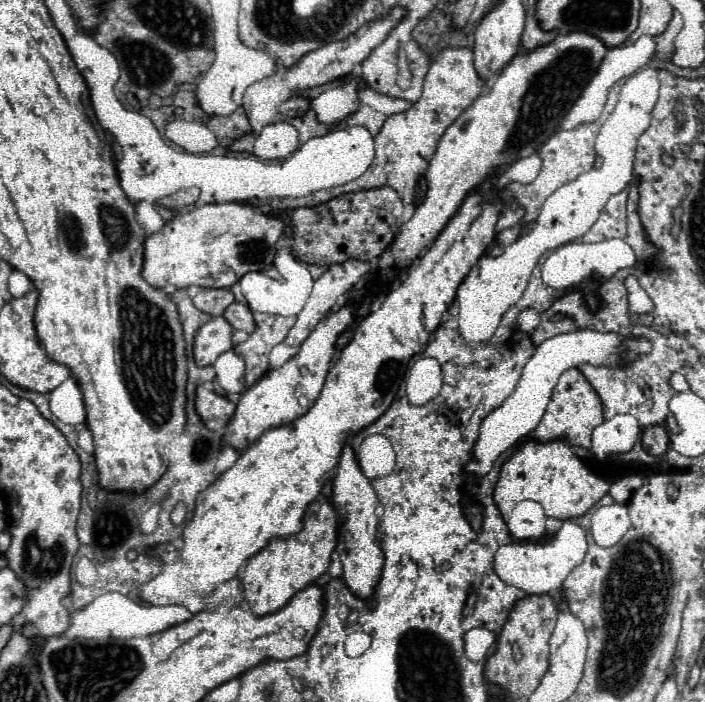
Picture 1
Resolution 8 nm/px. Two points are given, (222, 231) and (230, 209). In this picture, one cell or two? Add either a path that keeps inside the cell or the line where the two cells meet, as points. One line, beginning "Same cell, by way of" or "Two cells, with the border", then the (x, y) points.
Same cell, by way of (227, 220)

